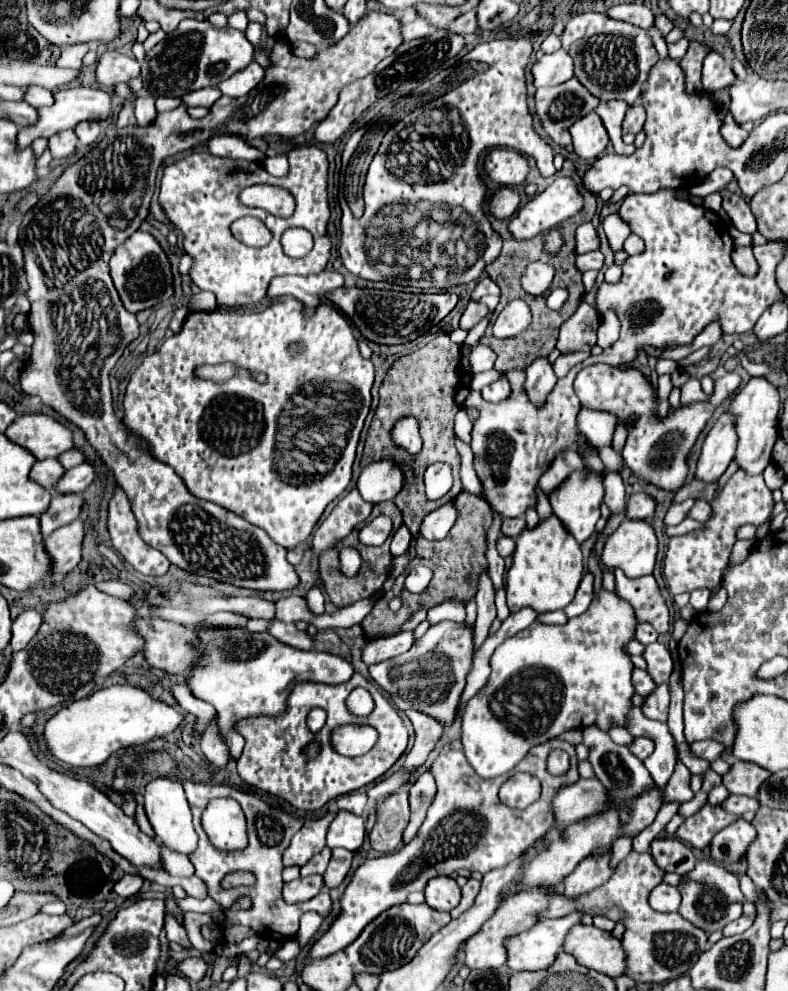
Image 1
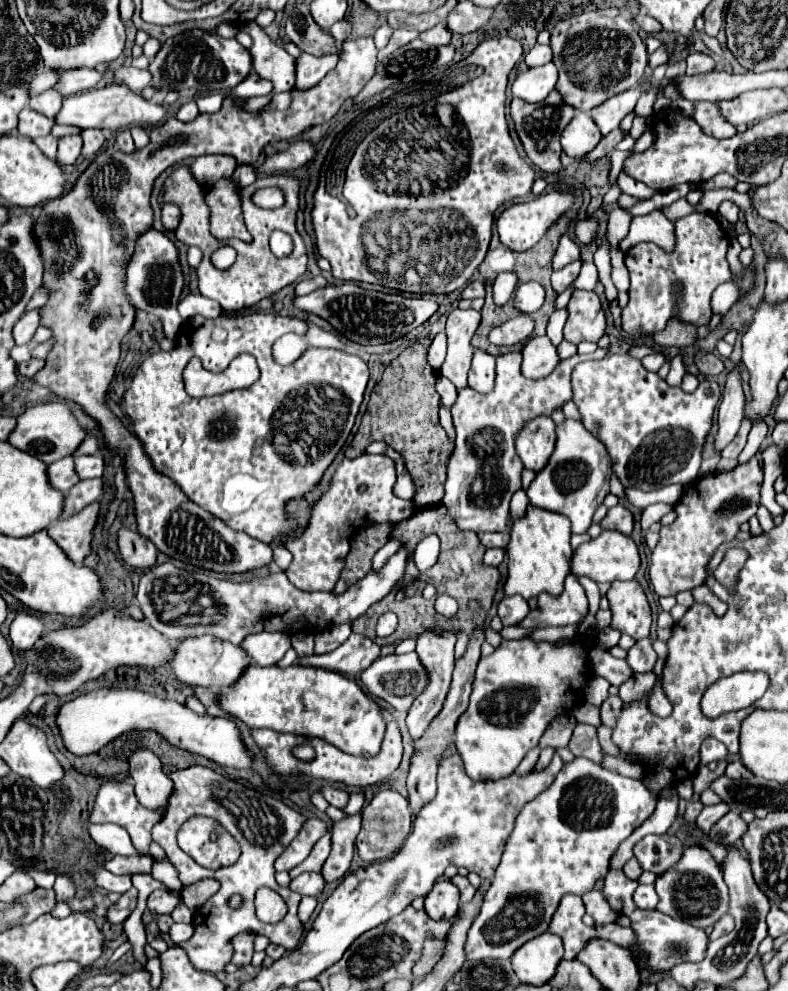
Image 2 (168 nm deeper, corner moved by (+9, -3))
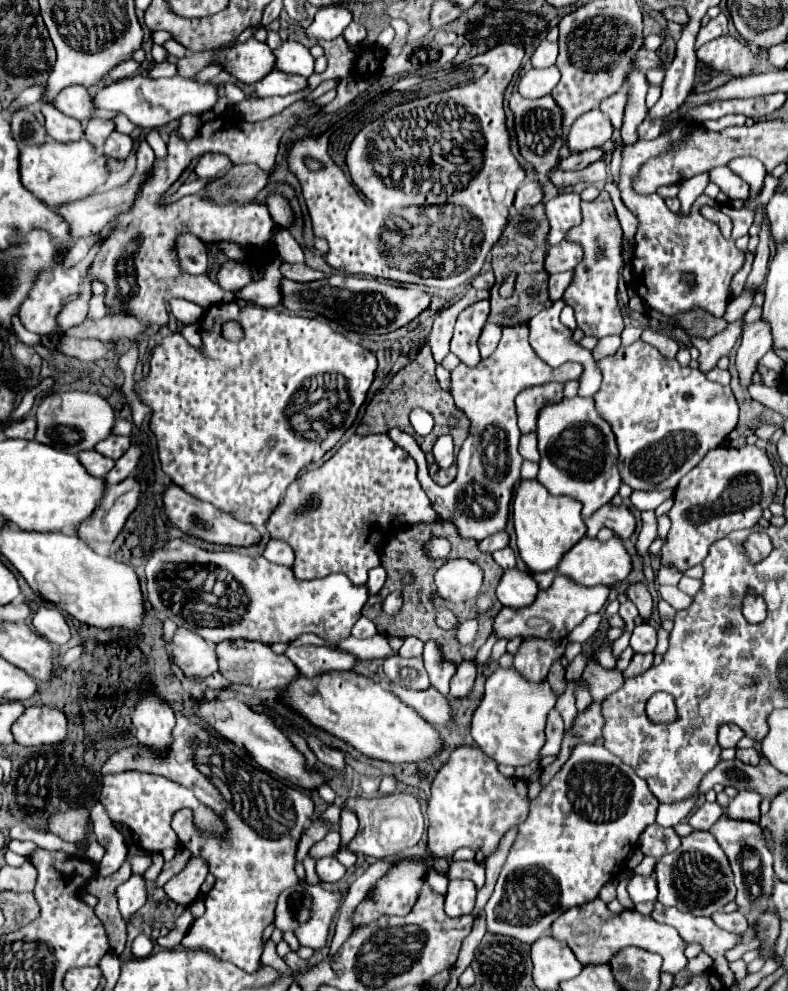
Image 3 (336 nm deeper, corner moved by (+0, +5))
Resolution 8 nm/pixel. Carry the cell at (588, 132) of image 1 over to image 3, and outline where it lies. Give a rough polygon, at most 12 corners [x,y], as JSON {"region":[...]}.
{"region":[[598,108],[572,124],[568,146],[584,152],[612,136],[610,120]]}

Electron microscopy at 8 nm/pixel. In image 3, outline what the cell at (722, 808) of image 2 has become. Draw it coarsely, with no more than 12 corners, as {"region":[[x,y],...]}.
{"region":[[718,802],[702,804],[688,824],[694,830],[710,830],[722,816]]}

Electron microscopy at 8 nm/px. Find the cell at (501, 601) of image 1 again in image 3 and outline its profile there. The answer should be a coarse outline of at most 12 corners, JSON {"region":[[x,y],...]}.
{"region":[[496,666],[472,718],[506,766],[540,758],[556,694]]}

